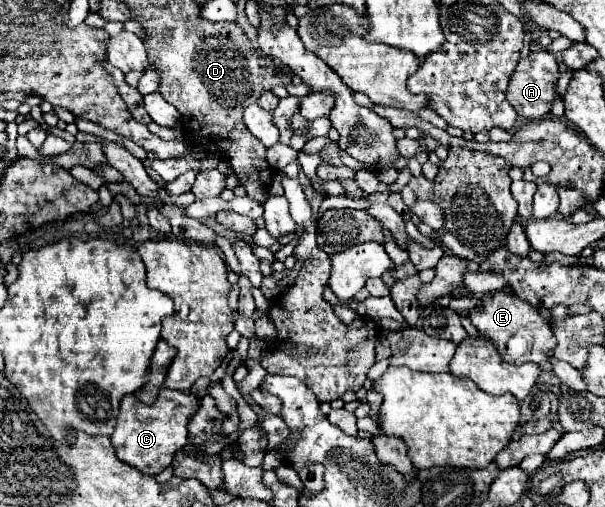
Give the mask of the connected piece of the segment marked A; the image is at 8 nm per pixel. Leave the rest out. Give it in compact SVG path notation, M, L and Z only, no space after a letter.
M532 50L526 58L522 58L510 78L508 92L506 92L506 98L514 106L518 116L528 118L528 120L538 120L538 118L546 116L550 112L552 102L558 98L556 90L554 90L558 76L560 76L558 62L548 50Z

